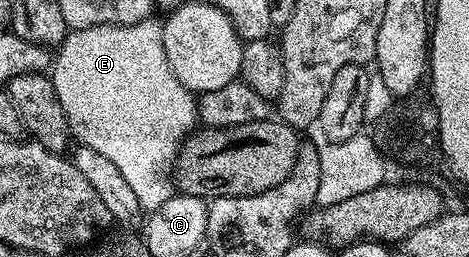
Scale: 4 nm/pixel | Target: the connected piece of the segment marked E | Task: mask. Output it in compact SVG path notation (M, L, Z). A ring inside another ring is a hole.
M153 21L136 22L130 26L92 26L82 30L69 30L51 62L51 77L55 84L55 92L59 96L59 104L63 104L63 112L69 121L72 137L80 145L95 148L95 152L99 152L99 156L107 156L107 160L111 160L111 164L115 164L115 168L119 168L120 175L131 188L131 192L135 192L135 200L139 200L141 209L145 212L152 212L155 208L159 208L159 204L163 204L167 199L173 197L175 182L171 175L175 170L177 153L181 150L181 143L193 133L199 122L198 99L193 91L187 89L183 84L179 84L175 72L171 72L171 64L167 64L162 23Z

